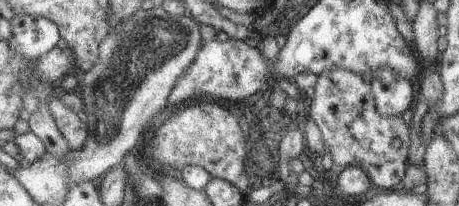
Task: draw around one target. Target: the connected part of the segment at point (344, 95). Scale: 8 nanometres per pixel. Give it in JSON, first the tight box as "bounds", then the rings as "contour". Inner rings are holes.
{"bounds":[309,68,409,189],"contour":[[[342,68],[324,70],[317,75],[314,93],[309,105],[309,119],[318,126],[325,147],[329,148],[332,162],[336,166],[358,166],[376,187],[380,189],[400,189],[400,182],[407,165],[407,150],[409,141],[409,127],[405,126],[401,117],[380,116],[374,106],[370,84],[363,81],[359,74]]]}

